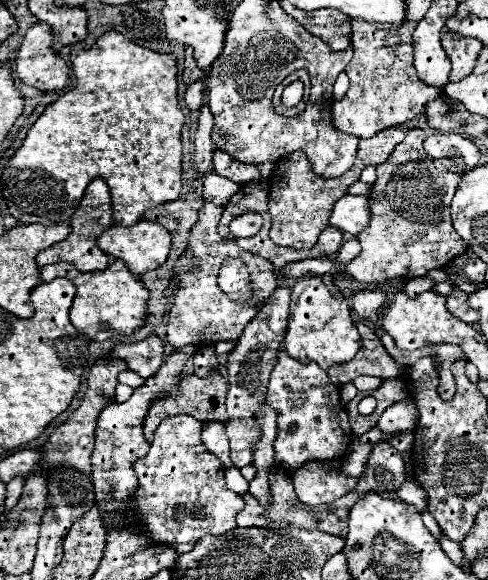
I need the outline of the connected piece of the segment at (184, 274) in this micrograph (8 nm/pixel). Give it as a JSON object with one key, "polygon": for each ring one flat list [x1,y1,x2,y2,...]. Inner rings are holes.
{"polygon":[[204,203,204,207,200,209,198,223,190,231,190,247,176,263,176,269,174,269,176,275,172,279,172,285,178,285,178,289,176,289,176,297,174,297,174,311,168,313,170,321,166,325,168,327,168,335,166,335,168,343,172,343,174,347,184,347,184,345,200,347,202,341,216,343,216,341,238,339,242,335,246,323,256,317,256,307,252,303,244,303,244,305,232,303,218,289,216,277,218,277,218,269,224,259,228,259,228,257,244,259,244,263,250,267,254,295,258,295,258,301,264,297,270,297,270,293,274,293,274,289,278,287,276,269,272,267,272,263,268,259,248,253,248,251,240,249,236,243,232,243,230,239,224,239,218,235,216,227,222,217,222,209,224,207]]}

